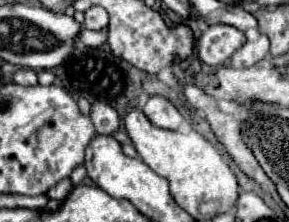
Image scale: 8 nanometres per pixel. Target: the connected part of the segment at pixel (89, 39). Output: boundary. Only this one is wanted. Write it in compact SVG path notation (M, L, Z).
M106 28L101 31L82 29L78 34L78 42L86 44L86 46L90 46L90 48L98 48L104 40L106 40Z

